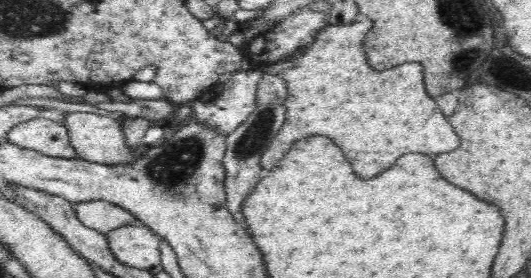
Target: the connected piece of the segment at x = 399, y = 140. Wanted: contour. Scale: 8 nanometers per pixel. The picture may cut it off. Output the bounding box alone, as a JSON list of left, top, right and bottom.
[261,18,459,177]

